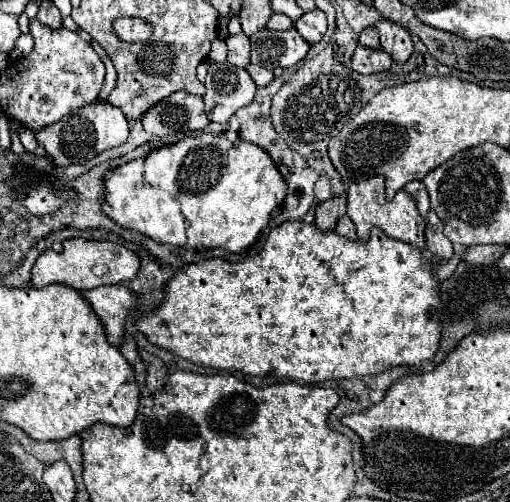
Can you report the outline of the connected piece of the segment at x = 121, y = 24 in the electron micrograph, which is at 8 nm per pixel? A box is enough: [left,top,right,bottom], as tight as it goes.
[113,17,151,42]

